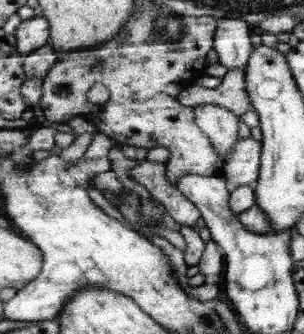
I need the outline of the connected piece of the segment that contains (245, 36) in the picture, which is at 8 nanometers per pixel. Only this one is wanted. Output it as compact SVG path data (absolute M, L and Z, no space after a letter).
M238 19L218 20L214 32L213 49L217 52L218 63L228 69L245 69L253 54L250 41L253 27Z

